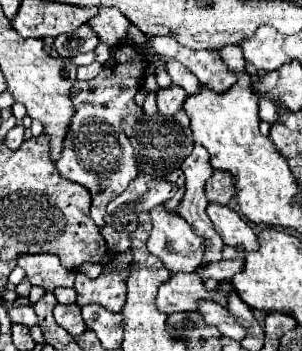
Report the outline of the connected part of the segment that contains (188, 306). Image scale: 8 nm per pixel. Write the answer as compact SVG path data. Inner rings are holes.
M170 274L172 278L162 282L158 290L156 306L164 314L174 312L194 312L198 310L198 300L214 300L218 304L226 304L226 292L232 288L230 282L224 282L220 290L204 290L198 274Z

